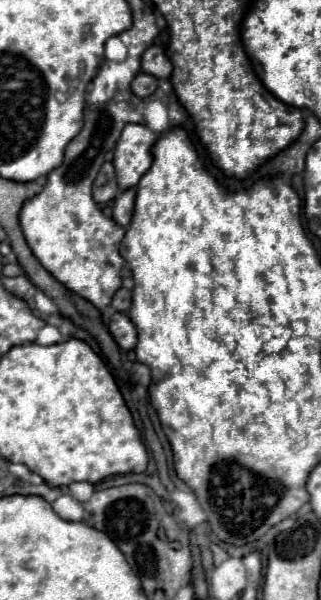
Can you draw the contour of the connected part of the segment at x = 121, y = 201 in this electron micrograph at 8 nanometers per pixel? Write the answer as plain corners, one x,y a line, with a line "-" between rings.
135,189
121,191
113,205
113,221
121,227
127,227
133,217
133,205
135,205

